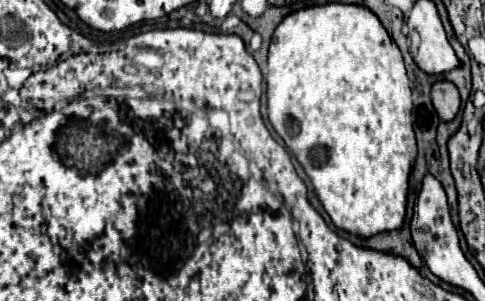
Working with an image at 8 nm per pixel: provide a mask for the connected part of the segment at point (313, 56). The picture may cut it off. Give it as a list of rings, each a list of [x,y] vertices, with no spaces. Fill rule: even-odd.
[[[340,2],[290,12],[274,30],[266,84],[268,118],[310,176],[334,226],[366,238],[402,226],[408,176],[416,160],[416,138],[410,128],[412,90],[402,54],[378,16],[366,6]]]

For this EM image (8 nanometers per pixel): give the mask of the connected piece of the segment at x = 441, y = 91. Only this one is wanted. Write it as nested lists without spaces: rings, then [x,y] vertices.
[[[448,80],[434,82],[430,98],[442,120],[452,120],[456,116],[456,112],[460,108],[460,94],[452,82],[448,82]]]

